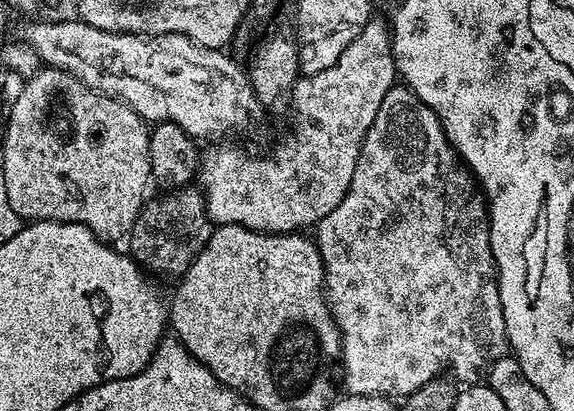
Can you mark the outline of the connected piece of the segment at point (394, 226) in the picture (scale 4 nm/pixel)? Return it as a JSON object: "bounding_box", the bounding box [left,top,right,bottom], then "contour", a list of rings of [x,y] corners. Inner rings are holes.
{"bounding_box":[314,83,508,395],"contour":[[[397,83],[393,85],[390,91],[386,91],[386,99],[382,99],[382,107],[378,107],[378,115],[374,119],[374,123],[370,127],[370,131],[366,135],[366,139],[360,148],[358,155],[358,163],[354,167],[354,179],[350,179],[350,187],[346,191],[346,195],[342,199],[342,203],[338,203],[338,207],[334,207],[334,211],[330,211],[330,215],[326,215],[326,219],[322,219],[319,225],[314,229],[314,240],[320,248],[322,255],[322,263],[324,264],[324,276],[326,278],[326,296],[328,298],[328,310],[332,313],[332,318],[336,320],[336,325],[340,329],[340,355],[342,358],[342,385],[351,395],[392,395],[392,392],[400,393],[399,395],[407,395],[413,393],[418,387],[422,387],[426,383],[430,383],[434,378],[447,374],[448,365],[464,380],[464,383],[471,382],[473,379],[485,372],[493,361],[505,356],[508,349],[508,336],[506,335],[506,319],[502,319],[502,299],[500,298],[500,288],[496,282],[496,264],[492,258],[492,248],[490,247],[490,227],[488,226],[488,202],[484,195],[484,190],[480,187],[480,182],[472,174],[471,169],[464,164],[464,160],[456,153],[456,148],[448,141],[448,136],[444,134],[444,123],[438,119],[438,115],[434,111],[430,111],[430,107],[426,107],[426,103],[422,103],[422,99],[418,99],[418,95],[414,95],[412,90],[403,84]]]}

